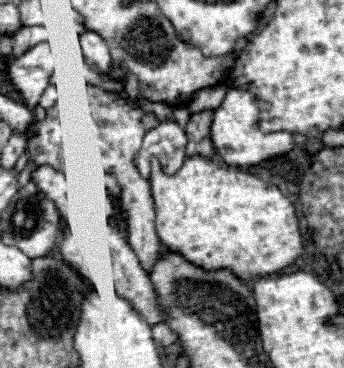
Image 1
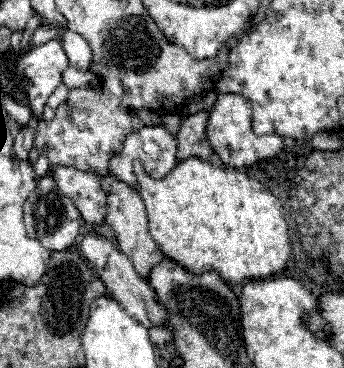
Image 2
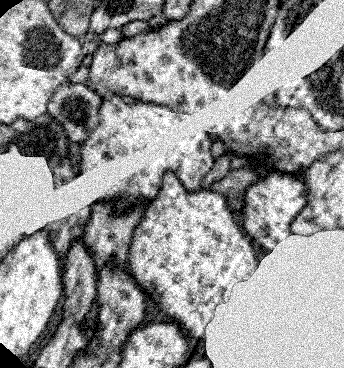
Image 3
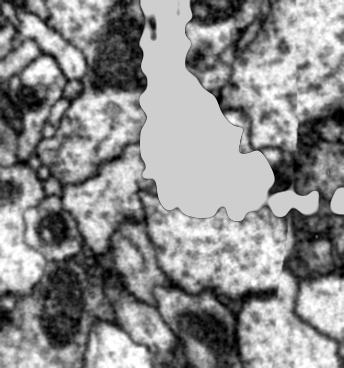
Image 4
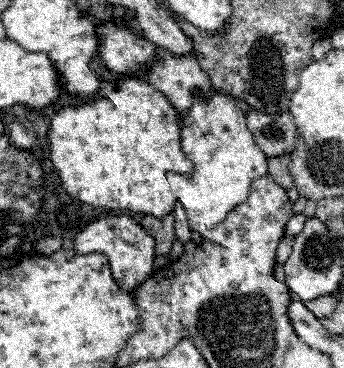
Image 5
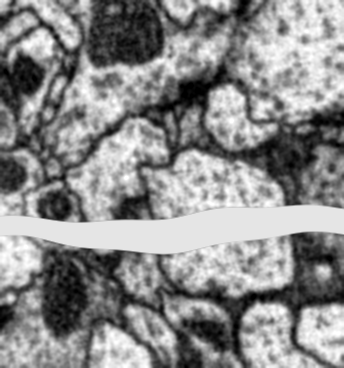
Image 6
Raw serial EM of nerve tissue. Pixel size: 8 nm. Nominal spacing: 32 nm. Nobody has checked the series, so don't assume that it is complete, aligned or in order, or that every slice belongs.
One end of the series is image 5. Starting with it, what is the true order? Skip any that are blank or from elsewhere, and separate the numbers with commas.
5, 3, 6, 4, 2, 1

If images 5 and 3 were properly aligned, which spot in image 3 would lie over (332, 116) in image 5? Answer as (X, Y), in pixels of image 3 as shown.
(27, 78)

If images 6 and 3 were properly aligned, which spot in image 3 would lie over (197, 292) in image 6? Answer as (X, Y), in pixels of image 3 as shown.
(140, 277)

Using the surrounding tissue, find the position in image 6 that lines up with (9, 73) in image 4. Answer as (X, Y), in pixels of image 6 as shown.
(8, 42)

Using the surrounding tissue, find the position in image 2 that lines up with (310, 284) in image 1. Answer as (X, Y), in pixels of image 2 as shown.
(296, 287)

